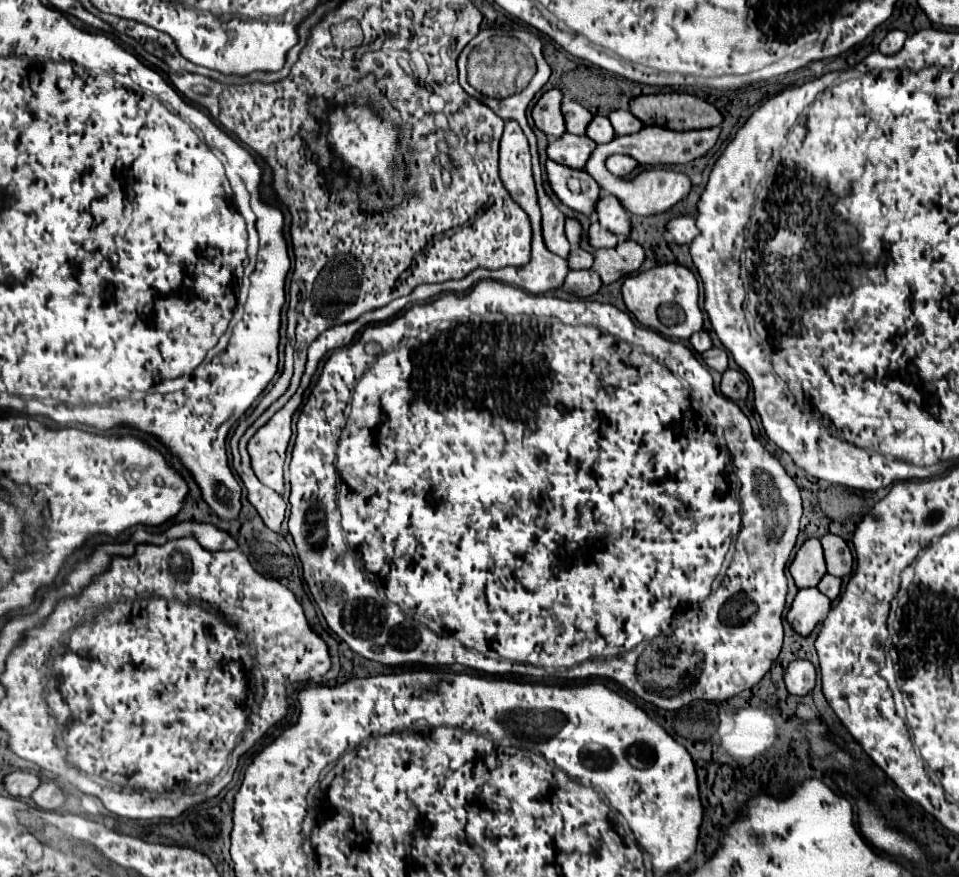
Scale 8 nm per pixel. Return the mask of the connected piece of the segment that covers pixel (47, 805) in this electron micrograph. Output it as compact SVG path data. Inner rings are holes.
M42 782L30 798L40 810L58 810L64 804L66 794L54 782Z

